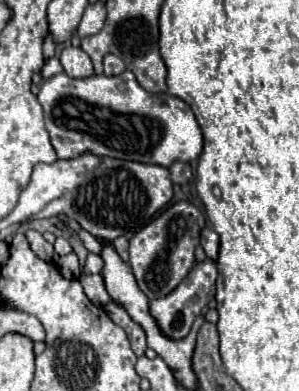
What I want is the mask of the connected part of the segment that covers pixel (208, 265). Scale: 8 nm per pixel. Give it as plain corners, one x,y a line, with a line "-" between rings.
206,258
202,262
196,262
196,266
188,272
188,276
182,280
182,284
178,284
178,288
174,288
174,292
170,292
164,298
152,300
150,312
158,320
162,332
166,336
178,340
178,338
184,338
190,332
192,322
203,313
206,304
214,296
214,292
216,292
216,262

